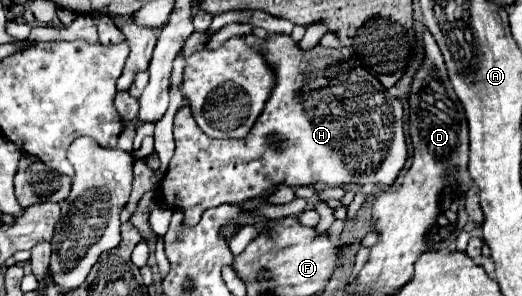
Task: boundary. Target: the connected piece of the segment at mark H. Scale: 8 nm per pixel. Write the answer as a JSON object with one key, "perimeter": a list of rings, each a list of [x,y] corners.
{"perimeter":[[[268,34],[264,40],[242,36],[250,48],[260,48],[268,66],[274,72],[274,88],[262,114],[258,116],[250,134],[242,140],[214,140],[194,126],[192,114],[176,114],[174,140],[176,150],[158,186],[156,202],[164,208],[182,208],[184,226],[196,226],[206,208],[220,206],[224,202],[242,204],[256,198],[280,184],[284,186],[342,186],[342,184],[392,184],[400,168],[406,162],[406,140],[402,126],[402,104],[398,98],[390,98],[386,88],[370,76],[362,66],[344,60],[336,48],[324,48],[316,44],[310,50],[302,50],[292,36]]]}

